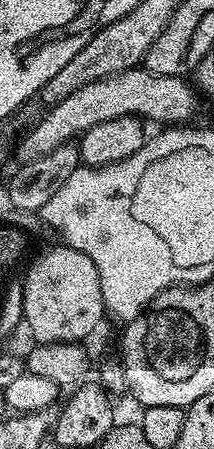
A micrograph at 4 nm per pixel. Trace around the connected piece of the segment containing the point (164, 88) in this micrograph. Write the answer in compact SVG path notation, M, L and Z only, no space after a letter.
M143 66L132 67L117 75L108 75L98 81L90 81L90 85L82 85L82 89L74 89L70 97L51 104L48 112L25 133L16 147L16 163L24 164L50 153L54 149L79 140L94 125L102 121L114 121L114 117L134 115L141 120L153 119L160 125L184 125L196 115L196 99L198 91L191 82L178 75L155 75Z

